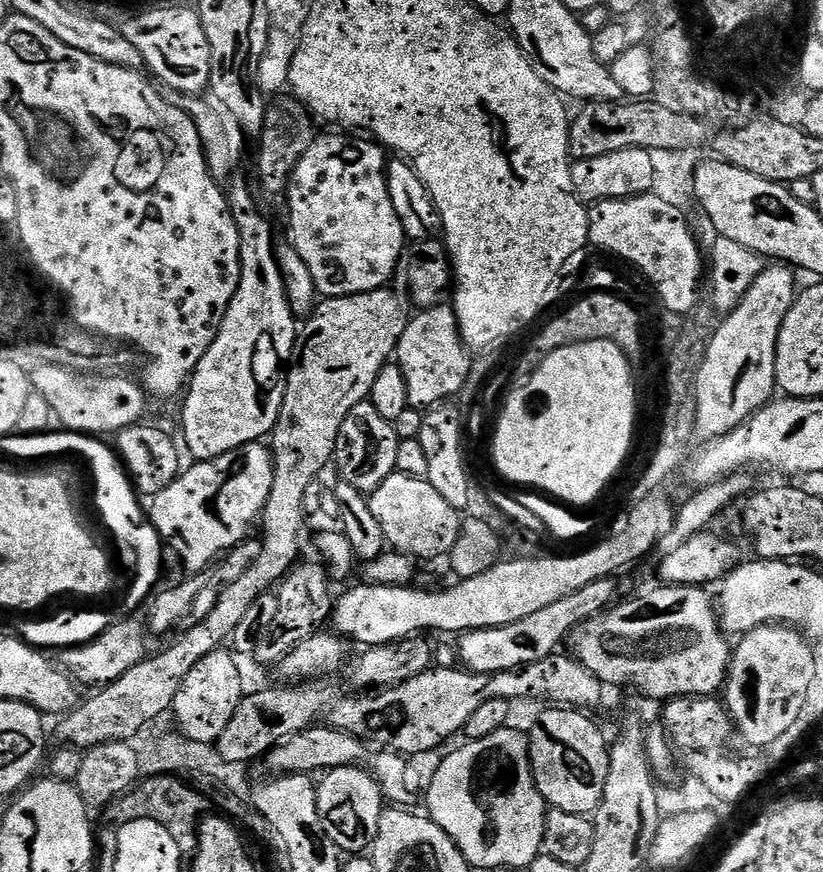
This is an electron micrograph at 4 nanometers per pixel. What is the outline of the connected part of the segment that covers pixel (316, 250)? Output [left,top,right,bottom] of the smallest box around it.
[286,134,406,298]

